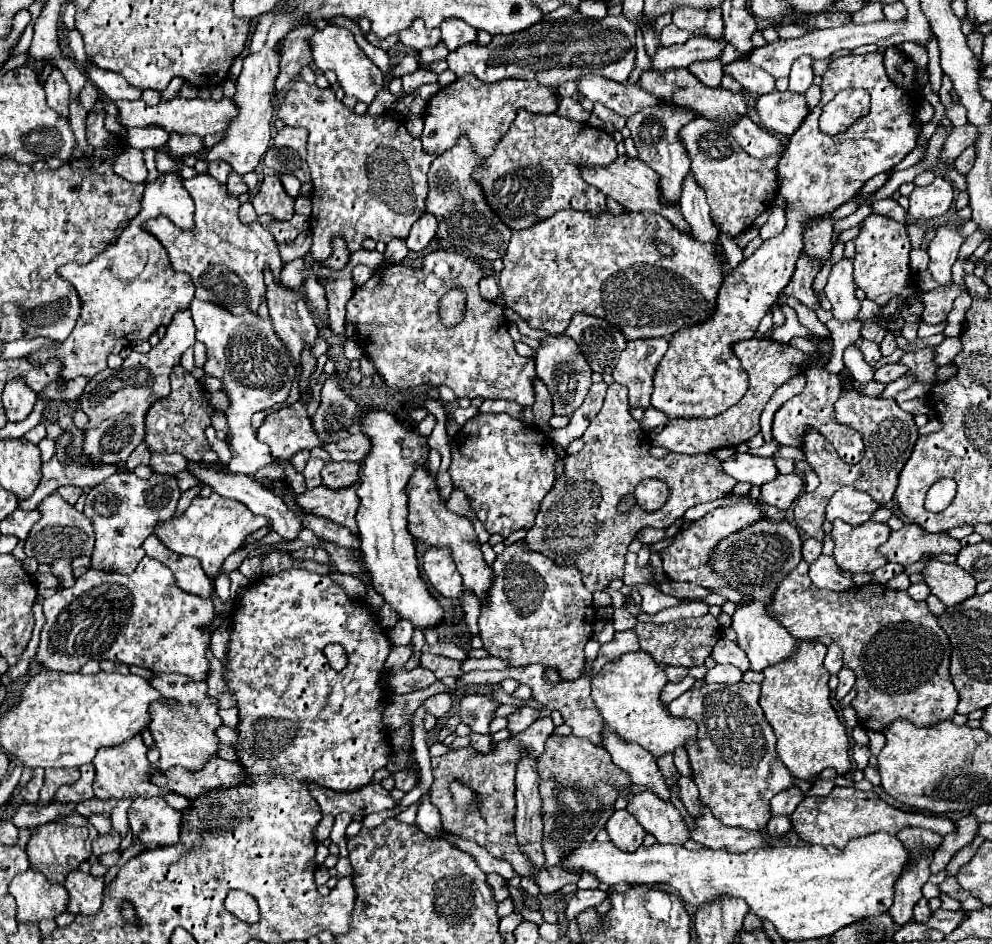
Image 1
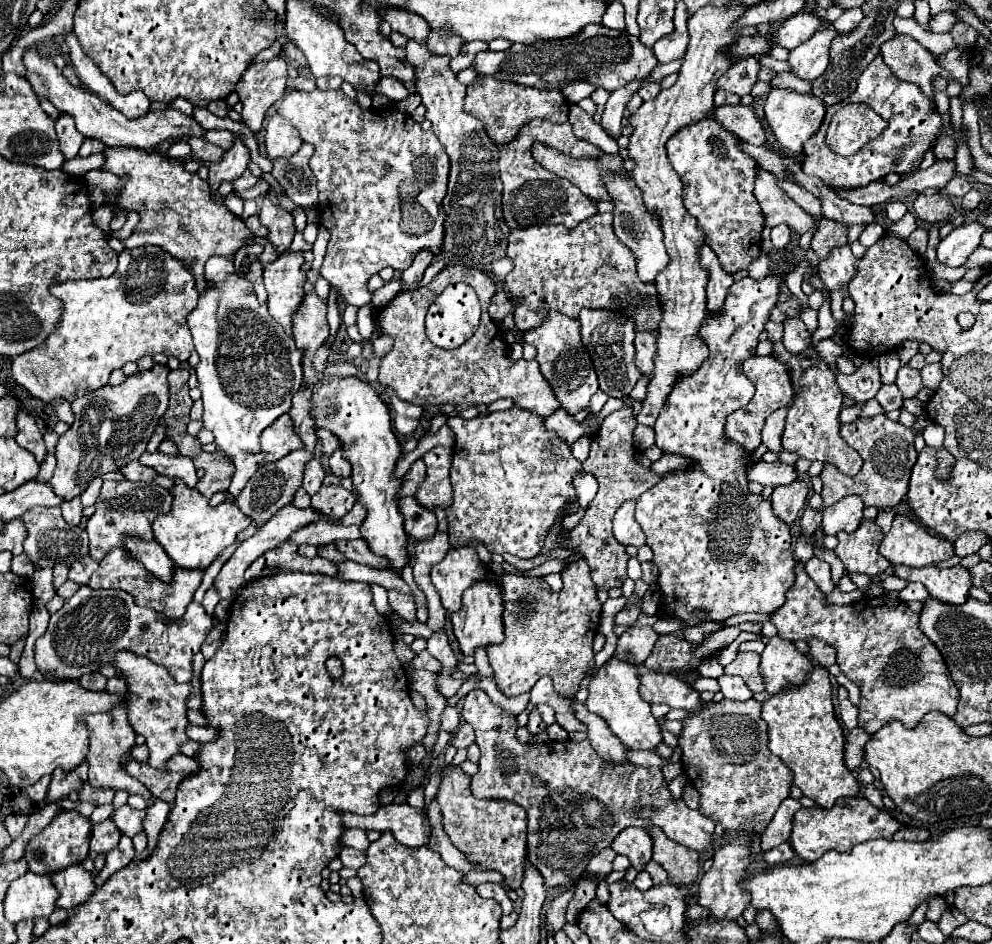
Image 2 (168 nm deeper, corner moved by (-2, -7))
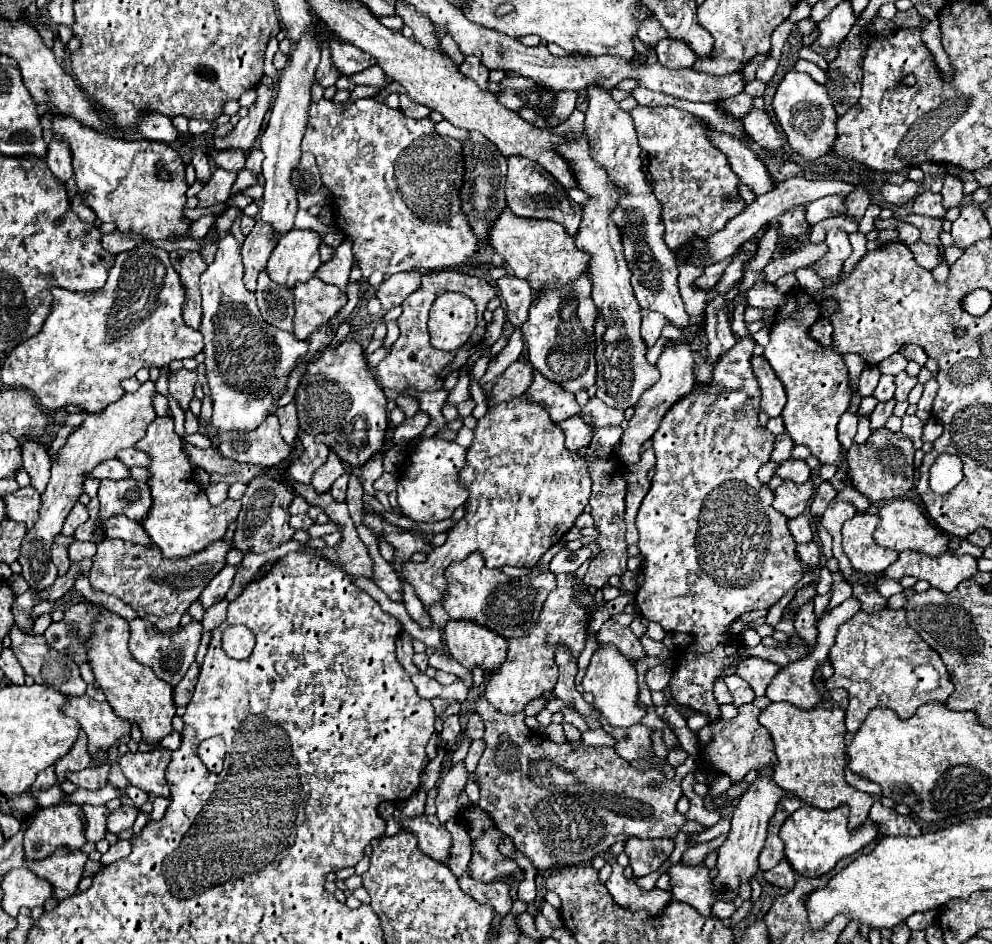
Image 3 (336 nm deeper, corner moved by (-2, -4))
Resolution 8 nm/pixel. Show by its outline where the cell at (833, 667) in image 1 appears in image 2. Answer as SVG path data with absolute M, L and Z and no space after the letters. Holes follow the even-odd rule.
M814 637L808 639L808 653L812 655L812 659L818 665L828 667L828 665L836 663L836 651L834 651L834 647L830 647L828 643L824 643L820 639L814 639Z

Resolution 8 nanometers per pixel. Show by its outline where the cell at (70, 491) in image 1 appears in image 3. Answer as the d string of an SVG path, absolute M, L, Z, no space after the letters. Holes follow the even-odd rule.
M76 504L74 508L72 508L72 512L68 514L68 518L66 518L66 522L64 522L64 528L62 528L62 534L74 534L74 530L80 526L80 524L84 524L88 520L88 512L86 512L86 506L84 504Z

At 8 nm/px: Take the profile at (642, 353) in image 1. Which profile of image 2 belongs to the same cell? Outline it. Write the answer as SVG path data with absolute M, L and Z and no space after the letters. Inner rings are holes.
M638 329L634 345L636 345L636 367L640 367L640 371L650 377L652 359L654 359L654 351L656 351L656 331L652 333L646 329Z

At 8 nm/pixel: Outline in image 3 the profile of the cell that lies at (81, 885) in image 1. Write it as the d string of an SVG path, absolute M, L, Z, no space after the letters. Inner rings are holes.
M60 850L54 852L52 856L40 860L40 862L24 862L34 874L38 874L40 878L46 878L54 892L52 898L56 900L66 900L72 894L76 894L78 884L82 880L84 874L84 864L86 864L88 856L82 850Z

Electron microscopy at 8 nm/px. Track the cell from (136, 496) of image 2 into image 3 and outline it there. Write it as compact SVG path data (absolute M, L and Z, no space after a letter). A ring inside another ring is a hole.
M134 478L128 480L100 480L98 490L100 500L100 512L96 522L96 538L106 538L104 532L104 520L112 516L128 516L130 520L142 522L150 508L152 508L152 494L146 482L138 482Z

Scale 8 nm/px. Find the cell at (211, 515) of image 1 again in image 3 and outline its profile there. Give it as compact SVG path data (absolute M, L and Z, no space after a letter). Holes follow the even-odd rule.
M156 418L148 428L138 450L144 450L152 456L150 470L150 490L152 490L152 510L144 518L142 526L152 538L152 542L162 550L164 558L188 558L196 552L202 552L210 544L224 538L228 526L238 518L240 500L226 500L226 504L210 506L206 492L192 480L192 464L182 448L180 436L174 432L172 418Z

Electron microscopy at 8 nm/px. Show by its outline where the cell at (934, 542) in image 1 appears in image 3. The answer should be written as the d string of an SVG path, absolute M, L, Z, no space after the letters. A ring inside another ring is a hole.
M906 498L892 500L880 508L878 516L880 516L880 522L874 532L874 540L878 546L884 546L896 552L916 550L916 552L924 552L926 556L942 556L944 552L948 552L950 538L944 532L940 532L936 526L932 526L924 516L924 512L920 510L920 506L914 504L912 500L906 500Z

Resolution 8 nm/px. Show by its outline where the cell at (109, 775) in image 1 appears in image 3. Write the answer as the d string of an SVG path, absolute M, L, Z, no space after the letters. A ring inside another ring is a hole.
M90 696L70 698L70 702L64 706L64 714L80 722L88 736L88 752L92 760L96 760L100 750L108 756L110 748L124 734L130 734L130 722L116 716L108 702L96 702Z

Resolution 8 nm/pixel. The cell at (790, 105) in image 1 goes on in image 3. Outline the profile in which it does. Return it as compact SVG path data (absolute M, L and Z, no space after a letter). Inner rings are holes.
M788 72L772 100L772 108L776 112L776 118L786 134L786 140L794 152L798 152L802 158L814 160L830 152L832 142L836 138L836 110L832 106L832 100L828 100L828 94L824 92L824 86L816 84L808 74L800 72Z

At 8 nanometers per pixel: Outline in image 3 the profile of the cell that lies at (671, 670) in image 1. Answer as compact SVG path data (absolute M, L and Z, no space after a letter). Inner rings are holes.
M720 678L720 680L716 680L714 696L716 696L716 700L718 700L720 704L724 704L724 702L732 702L732 696L730 696L730 692L728 692L728 688L726 688L726 684L724 684L724 680L722 680L722 678Z

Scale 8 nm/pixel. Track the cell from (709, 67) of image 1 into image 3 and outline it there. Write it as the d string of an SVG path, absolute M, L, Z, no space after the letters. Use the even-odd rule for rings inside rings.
M740 92L734 98L722 100L722 108L726 108L726 112L730 112L736 118L746 116L746 112L750 112L750 108L752 108L752 96L746 92Z

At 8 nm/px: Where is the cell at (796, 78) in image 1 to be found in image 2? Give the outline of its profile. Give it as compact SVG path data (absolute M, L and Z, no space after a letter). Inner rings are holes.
M832 23L826 27L818 27L816 33L806 43L790 51L788 63L792 65L792 73L806 81L820 77L828 67L830 43L838 35L840 31Z

